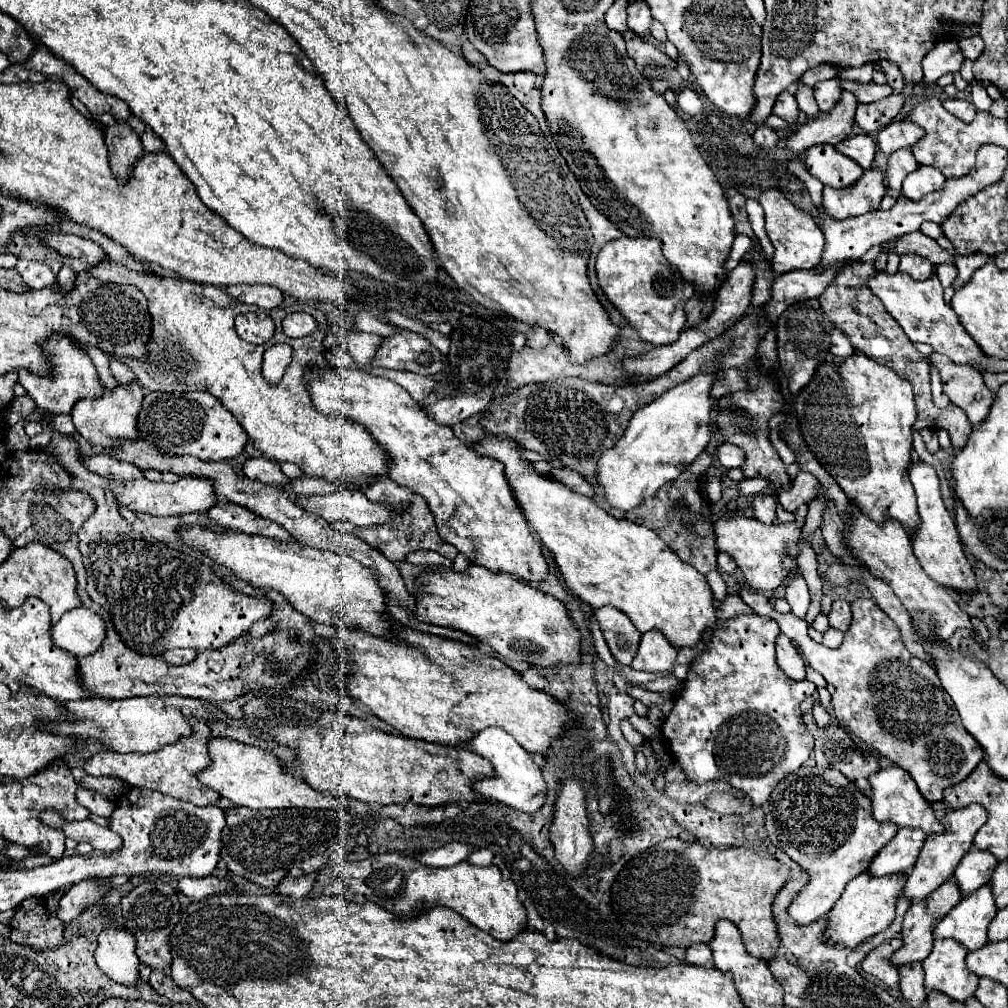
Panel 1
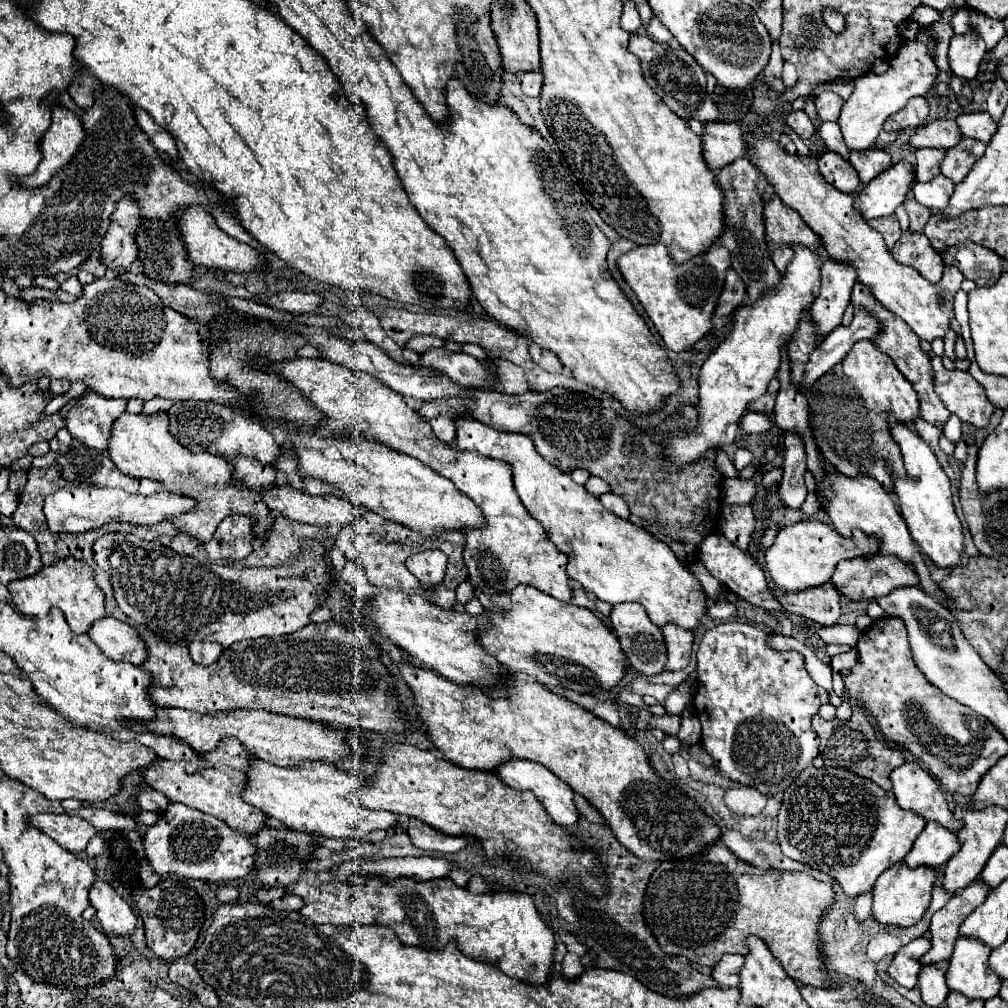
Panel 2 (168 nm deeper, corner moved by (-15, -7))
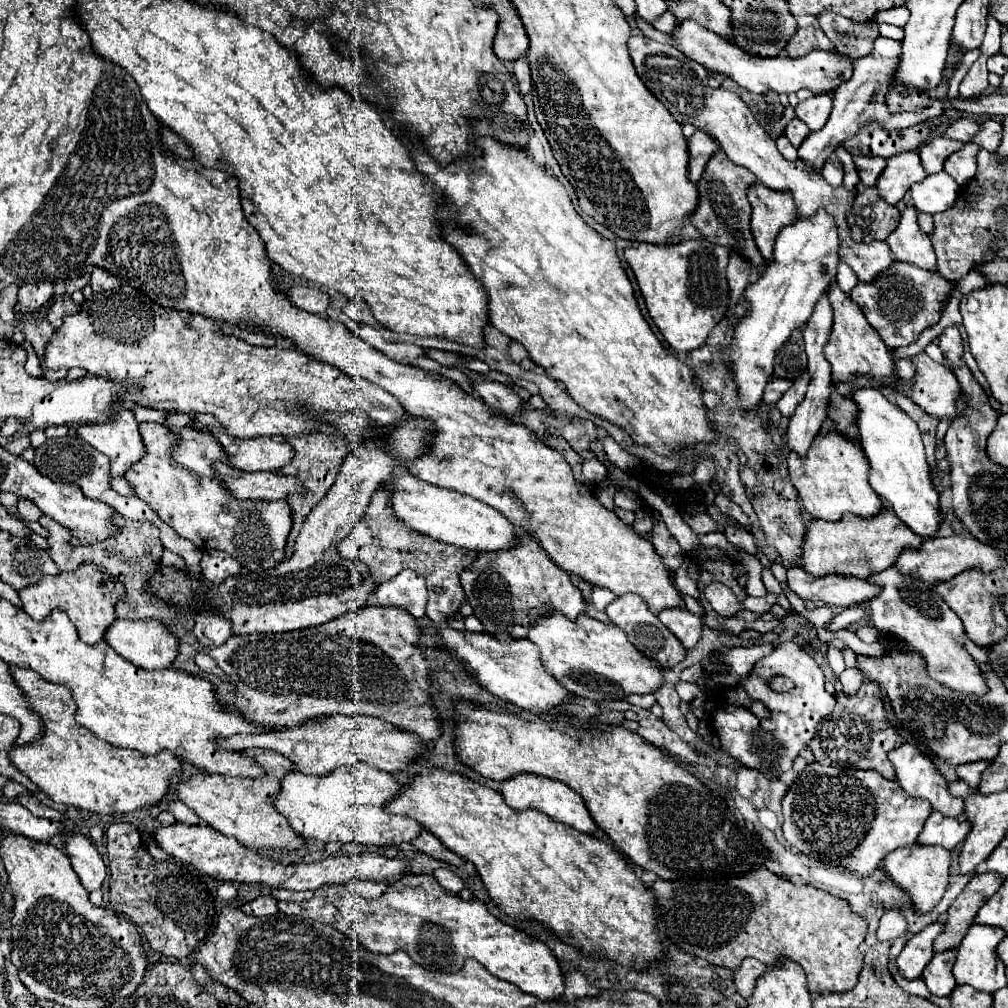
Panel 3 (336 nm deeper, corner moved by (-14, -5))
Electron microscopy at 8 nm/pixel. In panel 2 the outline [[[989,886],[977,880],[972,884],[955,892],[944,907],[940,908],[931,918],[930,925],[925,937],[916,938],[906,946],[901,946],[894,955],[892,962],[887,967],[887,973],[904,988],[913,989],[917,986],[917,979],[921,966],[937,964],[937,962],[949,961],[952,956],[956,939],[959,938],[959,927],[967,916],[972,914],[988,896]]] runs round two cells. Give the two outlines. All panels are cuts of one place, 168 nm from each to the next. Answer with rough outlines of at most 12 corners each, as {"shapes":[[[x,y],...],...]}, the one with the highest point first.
{"shapes":[[[980,880],[932,916],[921,966],[949,961],[960,924],[986,900]],[[928,937],[901,946],[887,973],[904,988],[917,986]]]}

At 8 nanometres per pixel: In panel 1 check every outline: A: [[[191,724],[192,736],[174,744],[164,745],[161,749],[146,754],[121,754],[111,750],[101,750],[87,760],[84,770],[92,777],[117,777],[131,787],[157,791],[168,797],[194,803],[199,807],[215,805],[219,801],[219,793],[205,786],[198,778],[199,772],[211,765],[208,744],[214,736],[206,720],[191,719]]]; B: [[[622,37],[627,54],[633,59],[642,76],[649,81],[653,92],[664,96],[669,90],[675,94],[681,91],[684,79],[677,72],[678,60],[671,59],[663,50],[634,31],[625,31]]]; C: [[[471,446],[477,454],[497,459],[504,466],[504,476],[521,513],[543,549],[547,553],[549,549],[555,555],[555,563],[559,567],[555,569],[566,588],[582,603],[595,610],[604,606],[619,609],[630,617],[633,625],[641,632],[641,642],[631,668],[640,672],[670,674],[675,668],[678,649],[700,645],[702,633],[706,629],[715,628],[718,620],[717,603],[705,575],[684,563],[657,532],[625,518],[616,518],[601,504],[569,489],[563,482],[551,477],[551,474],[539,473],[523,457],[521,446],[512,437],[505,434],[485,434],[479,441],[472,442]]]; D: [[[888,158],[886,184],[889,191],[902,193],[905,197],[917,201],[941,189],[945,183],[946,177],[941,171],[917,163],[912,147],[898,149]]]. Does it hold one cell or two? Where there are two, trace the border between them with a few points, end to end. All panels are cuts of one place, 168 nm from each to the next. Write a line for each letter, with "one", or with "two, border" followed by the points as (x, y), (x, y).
A: one
B: one
C: two, border (642, 634), (649, 629), (657, 628), (678, 648)
D: two, border (919, 165), (902, 181), (901, 192)

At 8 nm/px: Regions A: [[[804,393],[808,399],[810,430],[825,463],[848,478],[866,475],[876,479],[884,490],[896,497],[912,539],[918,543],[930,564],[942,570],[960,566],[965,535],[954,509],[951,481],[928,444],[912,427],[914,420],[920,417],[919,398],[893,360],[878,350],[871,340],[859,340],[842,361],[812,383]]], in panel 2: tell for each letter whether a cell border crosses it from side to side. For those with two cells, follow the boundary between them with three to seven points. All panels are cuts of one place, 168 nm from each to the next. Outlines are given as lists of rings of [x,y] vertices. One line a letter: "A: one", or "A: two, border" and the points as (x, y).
A: two, border (911, 426), (898, 422), (892, 416), (888, 420), (906, 475), (893, 483), (894, 493)

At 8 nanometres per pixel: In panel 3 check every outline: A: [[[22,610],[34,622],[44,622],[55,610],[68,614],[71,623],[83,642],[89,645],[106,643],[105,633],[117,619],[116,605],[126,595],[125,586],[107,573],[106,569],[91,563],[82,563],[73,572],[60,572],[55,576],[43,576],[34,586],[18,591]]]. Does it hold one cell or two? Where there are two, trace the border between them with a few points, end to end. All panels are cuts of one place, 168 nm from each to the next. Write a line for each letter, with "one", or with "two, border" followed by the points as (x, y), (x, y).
A: one

